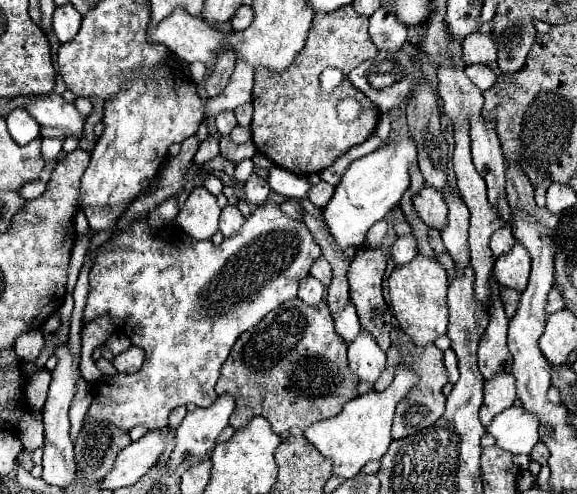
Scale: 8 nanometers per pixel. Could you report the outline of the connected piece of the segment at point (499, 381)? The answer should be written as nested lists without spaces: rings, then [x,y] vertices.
[[[499,373],[491,381],[485,381],[483,395],[485,395],[485,401],[481,405],[479,419],[485,427],[489,427],[493,417],[497,417],[497,413],[503,413],[505,409],[509,409],[515,401],[515,381],[513,381],[513,377],[507,375],[507,373]]]

